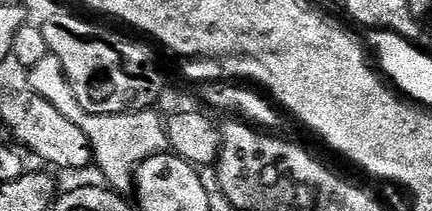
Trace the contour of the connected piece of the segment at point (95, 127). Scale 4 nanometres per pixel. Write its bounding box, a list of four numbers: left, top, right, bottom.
[28,56,168,194]

